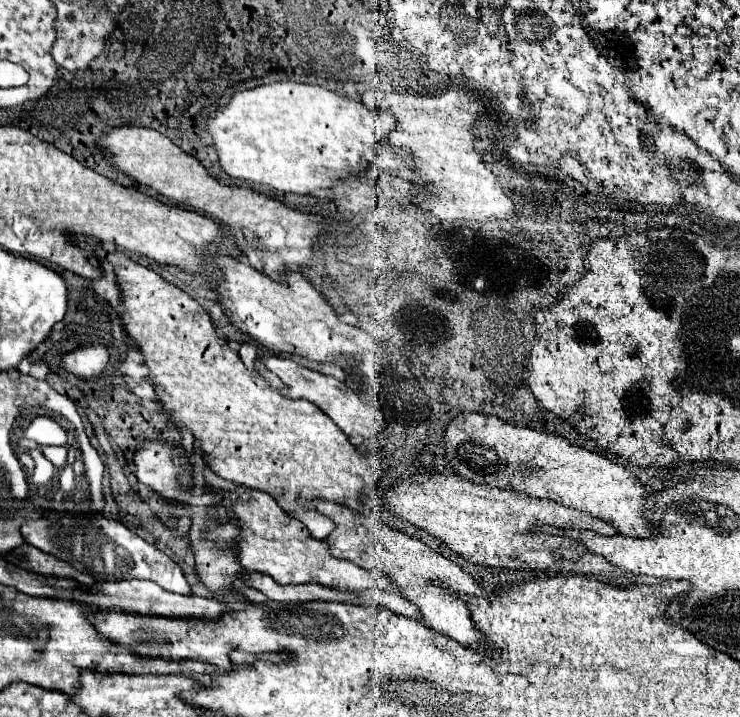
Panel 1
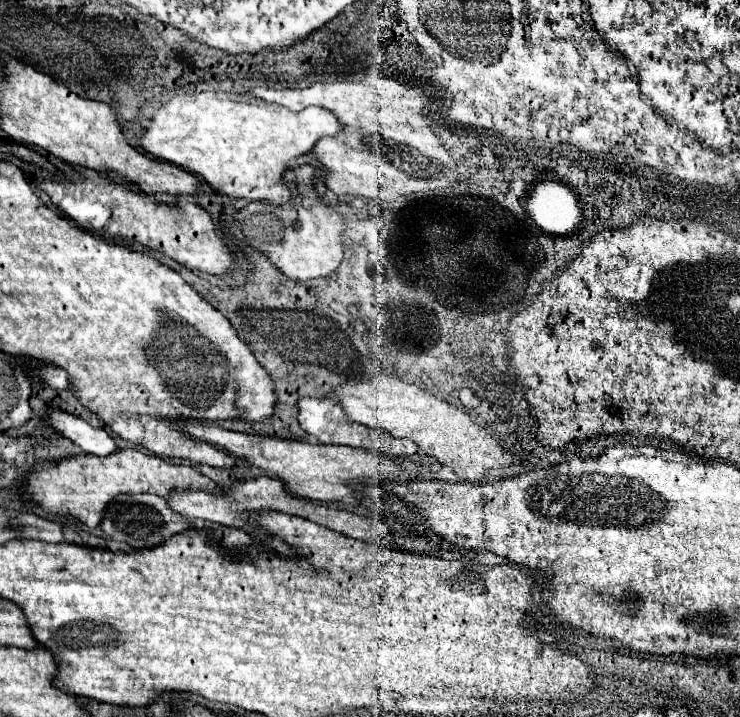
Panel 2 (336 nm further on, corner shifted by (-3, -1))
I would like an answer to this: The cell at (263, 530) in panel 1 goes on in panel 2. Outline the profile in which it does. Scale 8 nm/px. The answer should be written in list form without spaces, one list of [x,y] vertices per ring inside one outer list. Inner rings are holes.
[[[117,450],[105,458],[99,456],[75,456],[61,460],[59,464],[41,464],[29,476],[25,498],[37,500],[49,514],[69,514],[79,518],[89,528],[101,526],[107,506],[119,494],[157,494],[167,498],[171,490],[207,490],[209,494],[221,494],[223,488],[197,472],[187,464],[171,464],[159,456],[143,454],[141,450]]]

